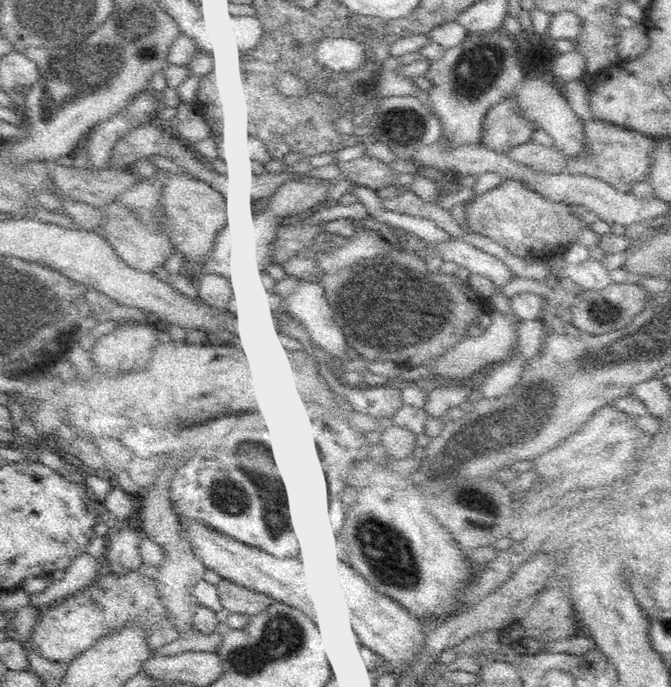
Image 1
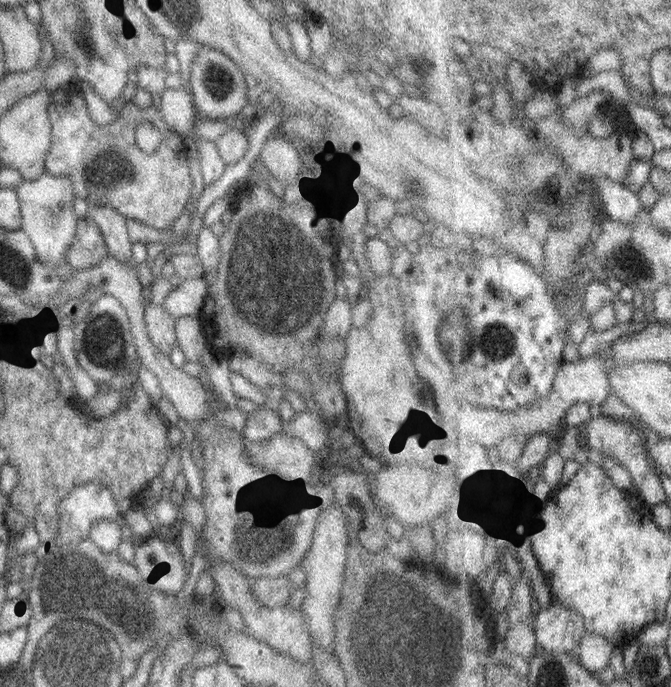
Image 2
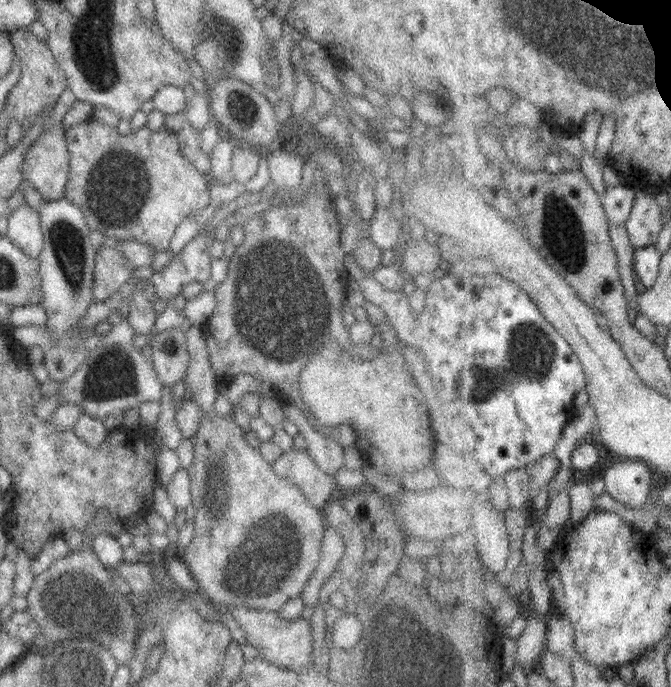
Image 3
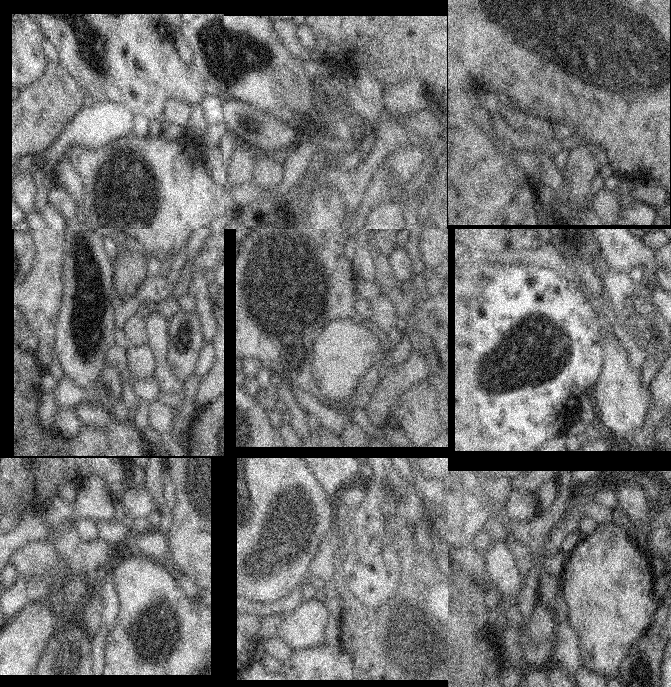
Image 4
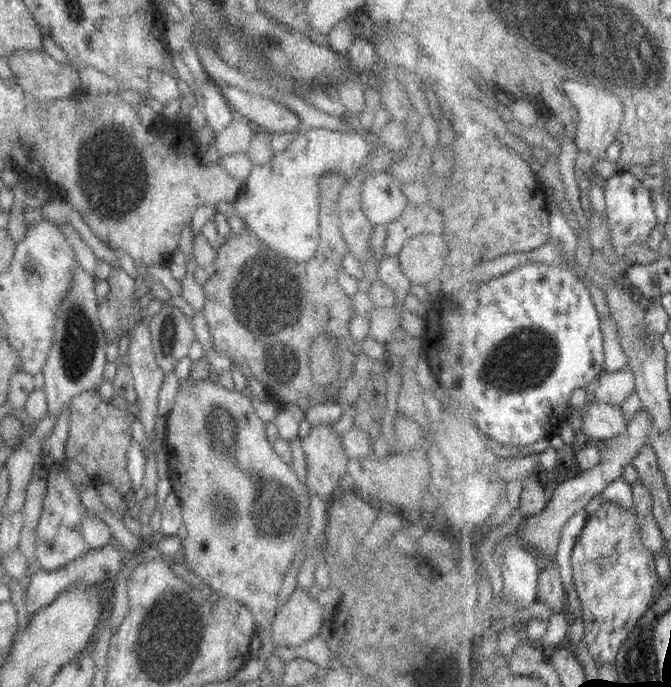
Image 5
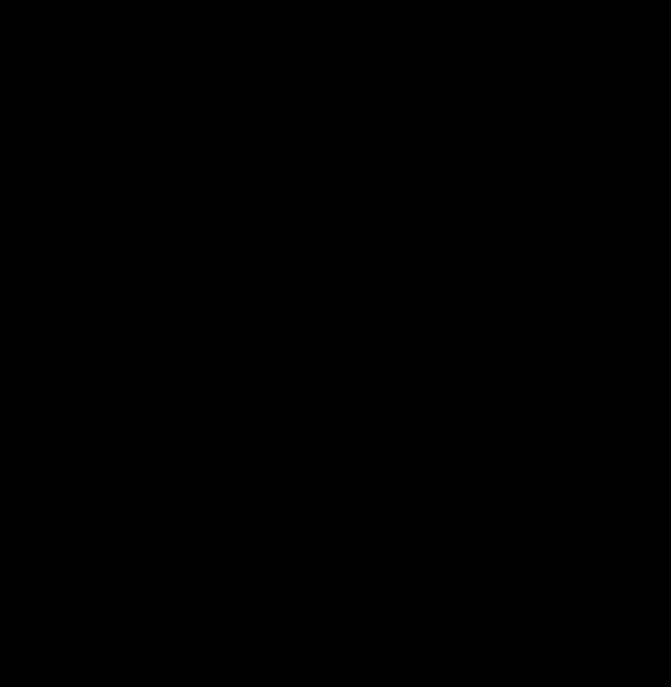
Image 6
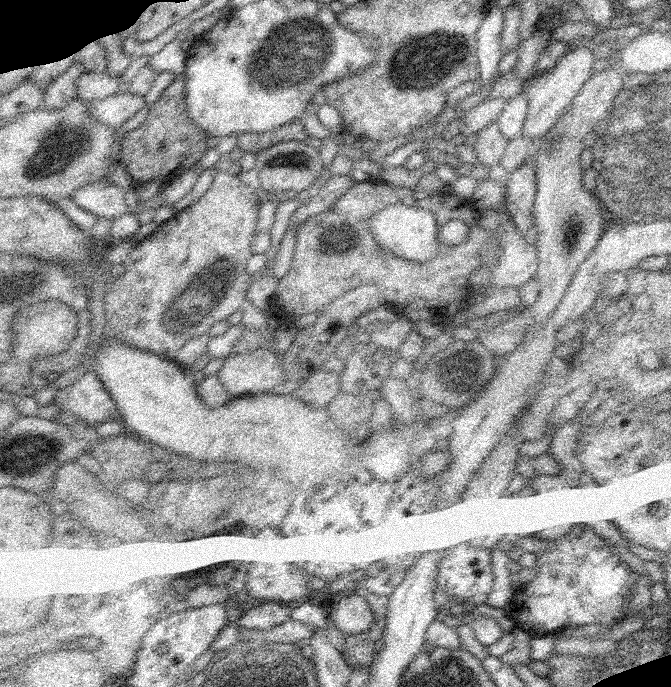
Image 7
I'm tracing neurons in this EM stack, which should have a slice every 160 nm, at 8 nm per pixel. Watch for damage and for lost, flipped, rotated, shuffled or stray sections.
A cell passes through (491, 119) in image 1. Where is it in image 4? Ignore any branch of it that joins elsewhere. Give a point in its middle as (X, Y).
(130, 269)

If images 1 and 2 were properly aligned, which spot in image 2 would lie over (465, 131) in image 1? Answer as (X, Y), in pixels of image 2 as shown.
(92, 273)

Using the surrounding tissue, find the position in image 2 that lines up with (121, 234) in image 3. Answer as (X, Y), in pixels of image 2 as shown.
(108, 209)

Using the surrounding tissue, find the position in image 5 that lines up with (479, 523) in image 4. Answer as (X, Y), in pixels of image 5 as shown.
(480, 511)

